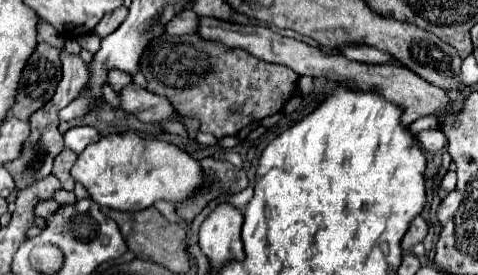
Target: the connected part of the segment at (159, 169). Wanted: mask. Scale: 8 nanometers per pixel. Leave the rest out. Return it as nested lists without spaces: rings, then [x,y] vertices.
[[[137,133],[101,137],[79,155],[71,175],[75,181],[85,185],[97,205],[117,211],[147,209],[161,199],[177,203],[191,197],[193,191],[203,183],[199,161],[171,143],[143,139]]]

